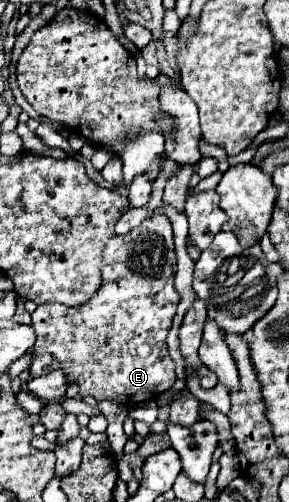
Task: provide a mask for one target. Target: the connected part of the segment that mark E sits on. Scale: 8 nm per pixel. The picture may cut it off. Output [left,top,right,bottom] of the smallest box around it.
[29,211,179,407]

